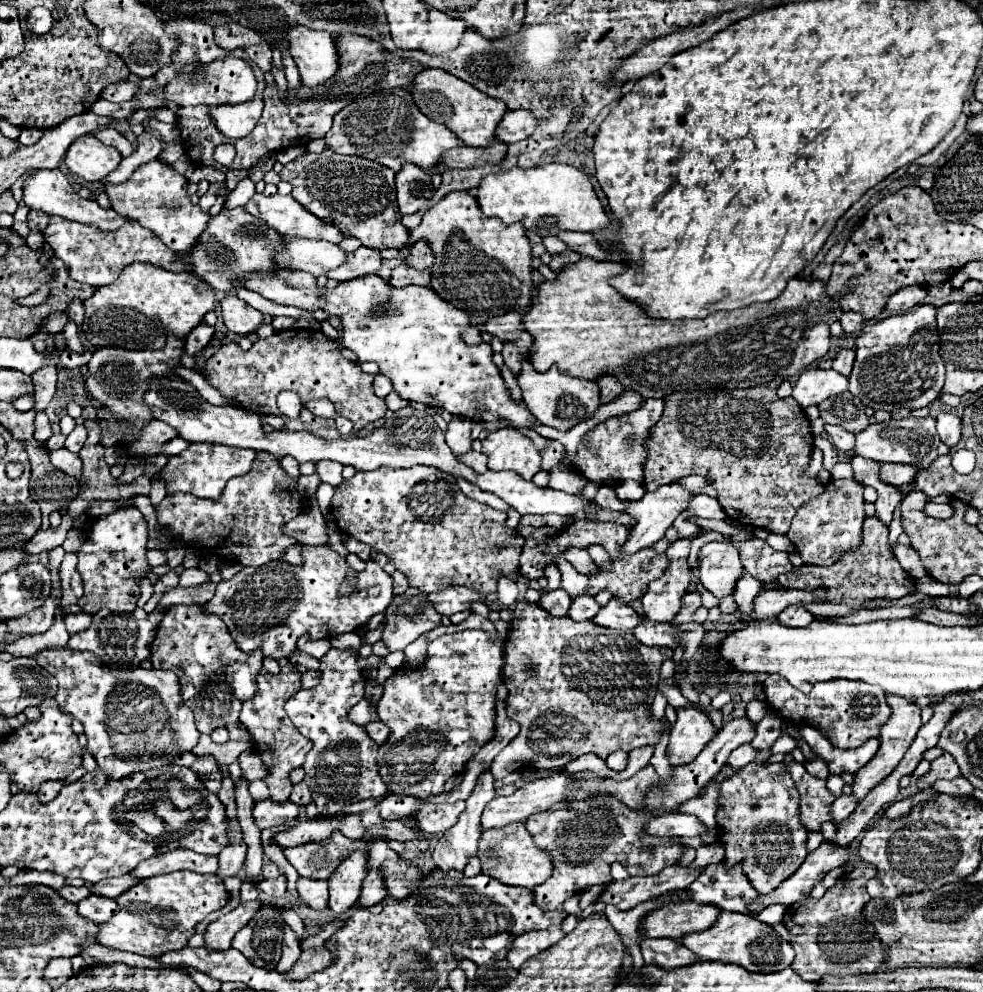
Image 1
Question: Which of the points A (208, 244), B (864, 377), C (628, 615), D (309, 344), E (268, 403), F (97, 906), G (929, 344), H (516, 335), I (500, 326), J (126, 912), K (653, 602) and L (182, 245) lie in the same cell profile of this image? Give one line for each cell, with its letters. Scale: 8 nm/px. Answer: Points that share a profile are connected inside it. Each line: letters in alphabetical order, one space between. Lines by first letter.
A
B G
C
D E
F
H I
J
K
L

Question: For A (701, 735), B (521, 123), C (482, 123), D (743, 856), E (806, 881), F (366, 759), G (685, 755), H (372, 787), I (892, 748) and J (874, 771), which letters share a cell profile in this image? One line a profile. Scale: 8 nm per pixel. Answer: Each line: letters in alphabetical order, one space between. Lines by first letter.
A G
B
C
D
E
F H
I J

